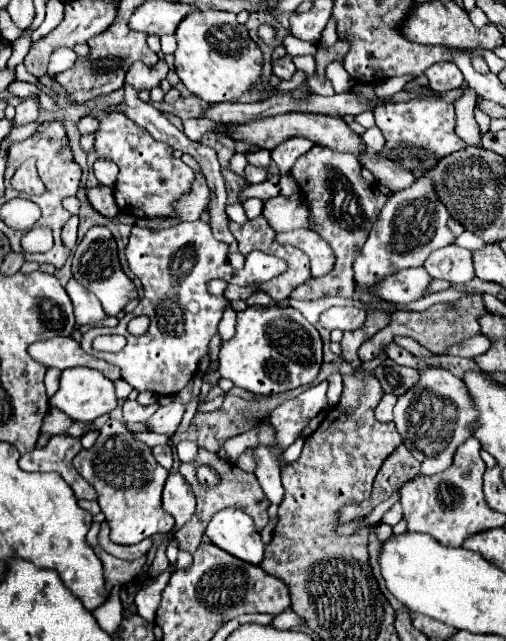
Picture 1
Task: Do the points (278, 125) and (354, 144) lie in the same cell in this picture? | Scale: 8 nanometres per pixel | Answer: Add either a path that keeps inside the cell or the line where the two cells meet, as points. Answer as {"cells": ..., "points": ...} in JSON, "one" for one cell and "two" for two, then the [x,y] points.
{"cells":"one","points":[[281,119]]}

